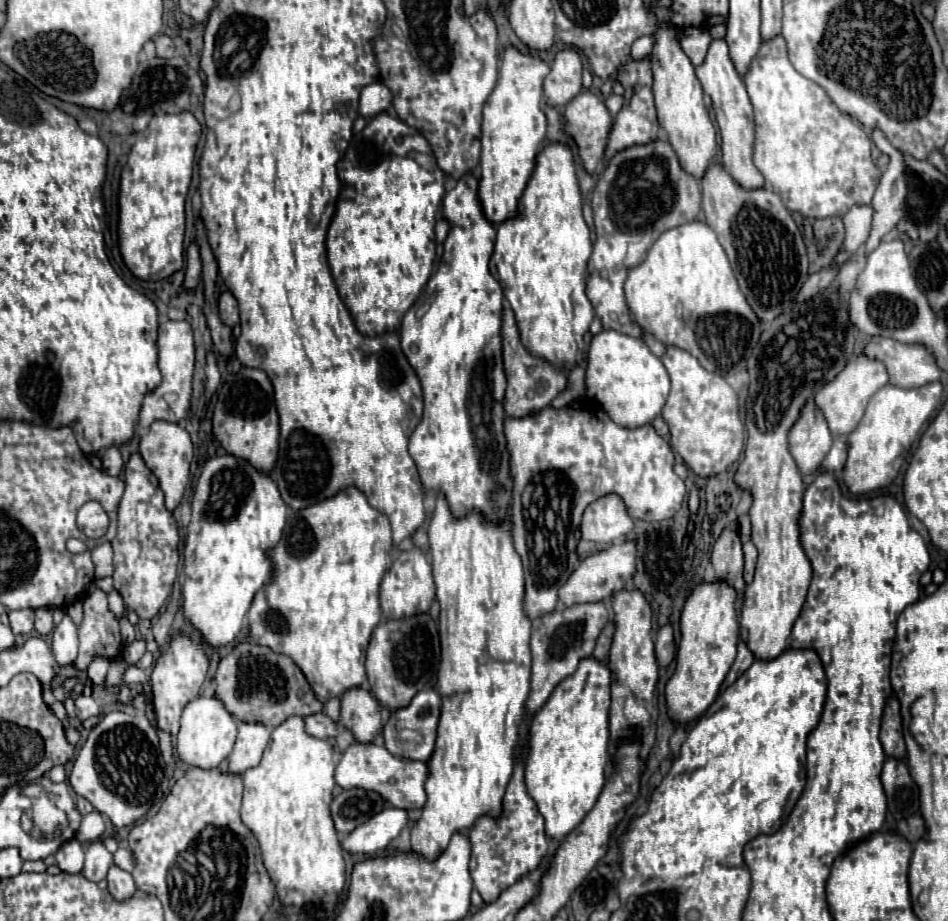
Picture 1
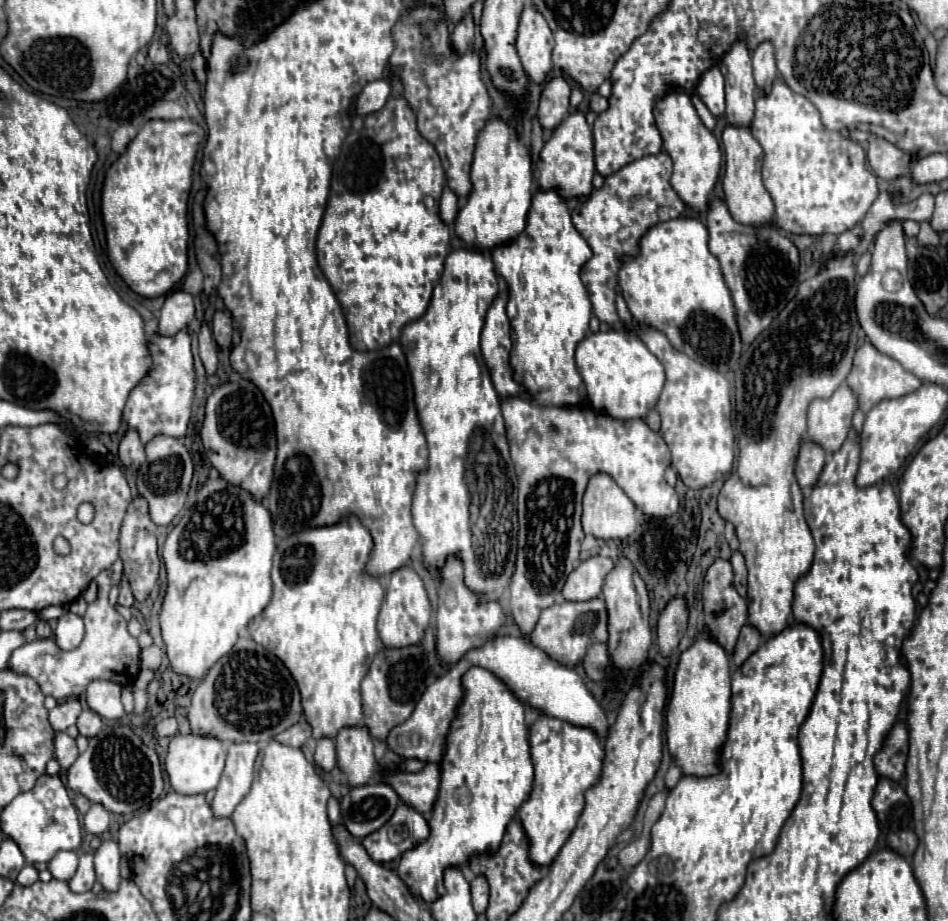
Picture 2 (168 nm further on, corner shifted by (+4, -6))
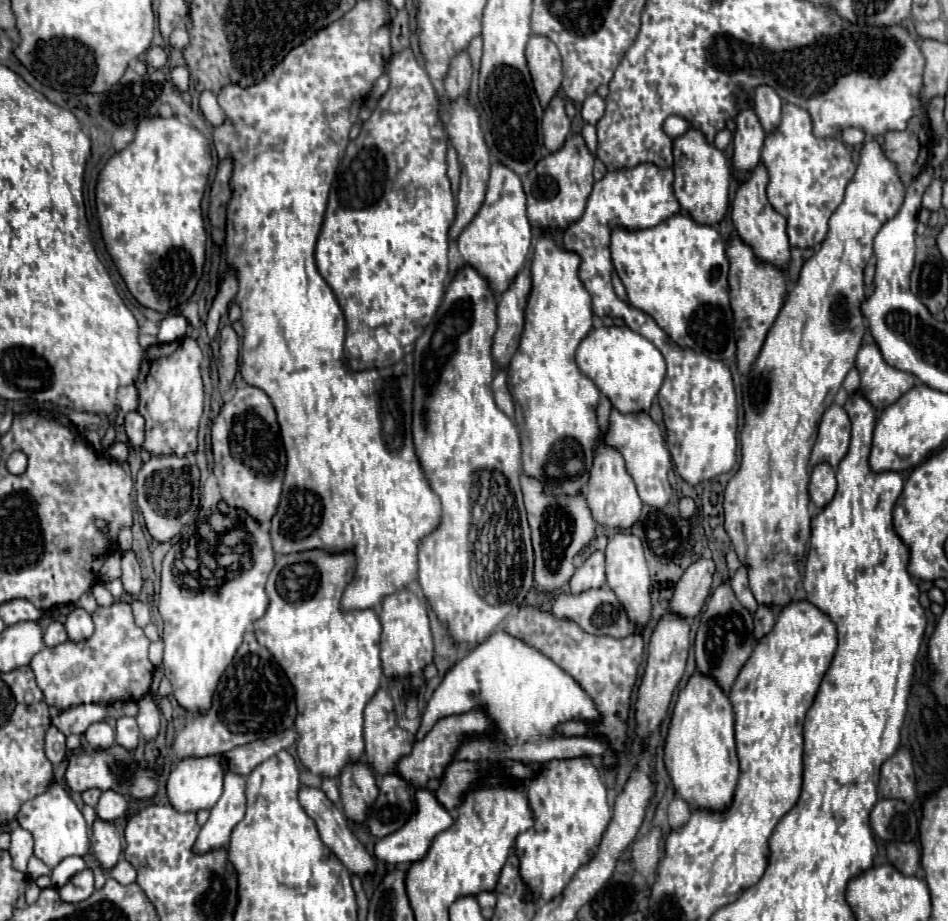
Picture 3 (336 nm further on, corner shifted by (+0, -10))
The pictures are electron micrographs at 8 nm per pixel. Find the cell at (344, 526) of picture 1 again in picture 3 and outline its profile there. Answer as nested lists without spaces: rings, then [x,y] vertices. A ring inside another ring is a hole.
[[[306,550],[298,554],[276,556],[276,564],[266,582],[270,598],[268,610],[254,622],[258,642],[278,660],[296,692],[298,716],[294,728],[298,732],[298,758],[320,778],[338,778],[342,768],[350,762],[360,762],[364,754],[364,706],[376,694],[382,682],[380,666],[380,620],[374,610],[342,612],[340,596],[354,578],[356,560],[352,552],[328,554],[324,550]]]

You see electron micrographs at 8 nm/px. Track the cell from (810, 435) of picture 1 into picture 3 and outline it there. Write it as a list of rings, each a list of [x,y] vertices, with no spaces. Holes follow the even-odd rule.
[[[818,464],[814,466],[810,474],[810,484],[808,484],[808,494],[810,502],[816,506],[816,510],[822,510],[834,496],[836,492],[836,478],[834,470],[830,464]]]

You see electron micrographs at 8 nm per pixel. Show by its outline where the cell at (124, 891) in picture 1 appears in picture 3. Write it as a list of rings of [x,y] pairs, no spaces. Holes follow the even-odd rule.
[[[96,816],[94,824],[90,828],[90,842],[92,842],[92,850],[98,858],[98,862],[108,872],[120,860],[120,854],[122,854],[120,834],[118,834],[114,822],[108,822],[108,820],[102,820]]]

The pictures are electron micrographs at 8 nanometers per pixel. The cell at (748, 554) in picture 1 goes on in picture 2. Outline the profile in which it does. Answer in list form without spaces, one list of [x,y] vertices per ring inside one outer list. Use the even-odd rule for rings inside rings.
[[[734,552],[730,562],[734,566],[734,586],[740,596],[746,596],[746,560],[742,552]]]

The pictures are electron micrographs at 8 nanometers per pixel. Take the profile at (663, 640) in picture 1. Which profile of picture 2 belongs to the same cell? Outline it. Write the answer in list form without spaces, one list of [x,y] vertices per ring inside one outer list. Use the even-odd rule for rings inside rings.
[[[674,598],[672,602],[668,602],[668,606],[662,610],[658,618],[658,650],[662,658],[668,658],[672,650],[678,646],[682,634],[686,632],[686,624],[686,604],[682,598]]]

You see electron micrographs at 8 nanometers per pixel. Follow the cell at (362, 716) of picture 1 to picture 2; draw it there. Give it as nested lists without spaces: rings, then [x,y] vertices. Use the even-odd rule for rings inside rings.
[[[346,726],[336,736],[338,766],[348,776],[352,786],[366,784],[378,762],[374,758],[374,742],[366,726]]]

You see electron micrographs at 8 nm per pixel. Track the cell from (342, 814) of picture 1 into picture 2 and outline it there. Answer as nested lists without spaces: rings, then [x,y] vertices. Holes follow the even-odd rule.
[[[388,784],[356,786],[340,800],[342,824],[352,836],[364,838],[390,820],[398,802],[398,794]]]

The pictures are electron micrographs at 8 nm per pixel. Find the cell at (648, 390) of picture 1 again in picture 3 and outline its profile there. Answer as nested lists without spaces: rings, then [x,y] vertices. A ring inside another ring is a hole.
[[[626,326],[592,328],[576,350],[576,364],[580,372],[608,396],[612,406],[626,414],[640,410],[648,412],[666,376],[666,364],[660,350],[650,340]]]

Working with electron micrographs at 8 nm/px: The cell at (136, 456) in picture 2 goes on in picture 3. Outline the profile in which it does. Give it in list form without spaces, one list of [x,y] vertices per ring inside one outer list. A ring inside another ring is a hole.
[[[138,412],[126,414],[126,434],[128,434],[128,442],[132,446],[144,444],[144,418]]]

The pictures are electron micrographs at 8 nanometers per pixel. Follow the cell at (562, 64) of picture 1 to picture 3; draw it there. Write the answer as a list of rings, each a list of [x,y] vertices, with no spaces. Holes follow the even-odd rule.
[[[556,96],[546,108],[542,120],[542,132],[544,132],[544,146],[548,148],[548,152],[556,152],[558,148],[562,148],[562,144],[570,136],[570,118],[564,112],[564,100],[560,96]]]

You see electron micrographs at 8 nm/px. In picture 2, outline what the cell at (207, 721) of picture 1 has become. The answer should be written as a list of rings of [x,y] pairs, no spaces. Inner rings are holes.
[[[188,732],[182,736],[174,736],[168,746],[166,756],[166,772],[170,778],[170,784],[180,794],[204,794],[218,786],[220,774],[224,770],[226,760],[226,748],[224,742],[214,736],[202,736],[196,732]]]

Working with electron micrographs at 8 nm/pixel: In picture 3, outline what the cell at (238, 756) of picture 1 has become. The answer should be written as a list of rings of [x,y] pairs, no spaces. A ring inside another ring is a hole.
[[[232,772],[226,774],[224,792],[216,802],[216,806],[210,810],[210,818],[198,834],[198,840],[194,844],[194,854],[206,854],[224,848],[228,844],[234,826],[244,818],[246,810],[244,784],[246,784],[244,776]]]

